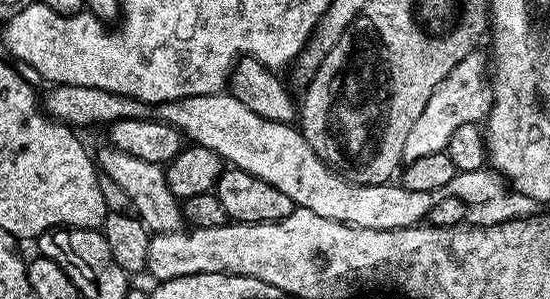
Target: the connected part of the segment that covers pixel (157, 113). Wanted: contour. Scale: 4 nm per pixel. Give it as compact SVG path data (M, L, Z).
M57 84L47 95L43 96L42 107L51 118L65 122L74 127L88 123L104 122L108 125L118 119L122 120L160 120L171 127L177 128L183 136L197 146L212 149L231 166L242 171L252 173L261 180L273 184L280 192L288 195L297 207L311 209L320 217L328 220L338 220L341 223L356 224L360 228L372 229L400 229L419 226L423 220L429 218L433 206L443 202L444 197L456 197L464 201L467 208L482 207L485 203L494 203L505 191L508 191L506 179L500 172L487 165L480 169L455 171L452 181L447 181L437 189L428 189L427 192L406 190L400 183L381 183L380 185L366 186L363 183L354 183L327 166L315 153L308 141L303 137L301 130L293 124L268 121L253 113L246 105L234 95L221 91L216 94L202 94L196 97L177 99L172 102L148 103L138 101L136 98L110 93L104 89L89 88L88 86L64 86Z

